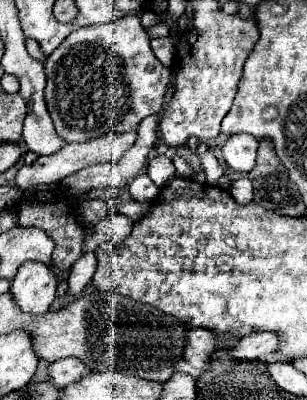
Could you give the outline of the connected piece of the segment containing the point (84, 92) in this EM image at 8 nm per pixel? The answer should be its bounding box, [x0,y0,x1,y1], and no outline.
[44,16,170,142]

